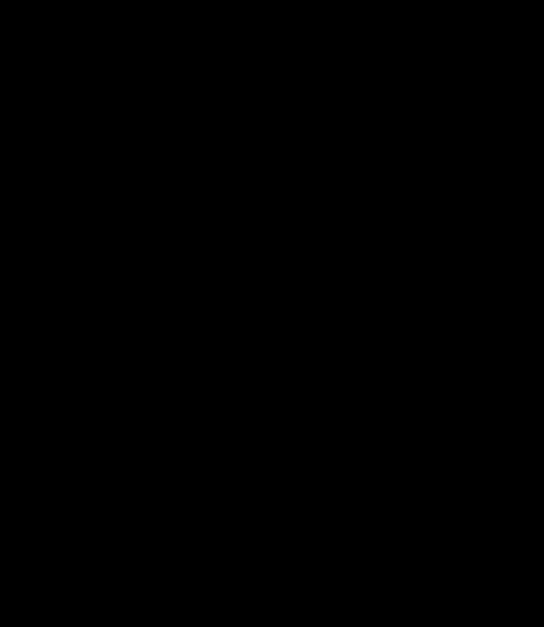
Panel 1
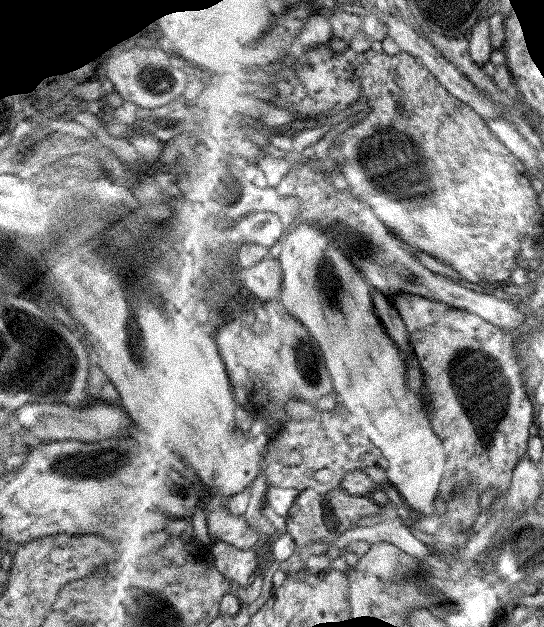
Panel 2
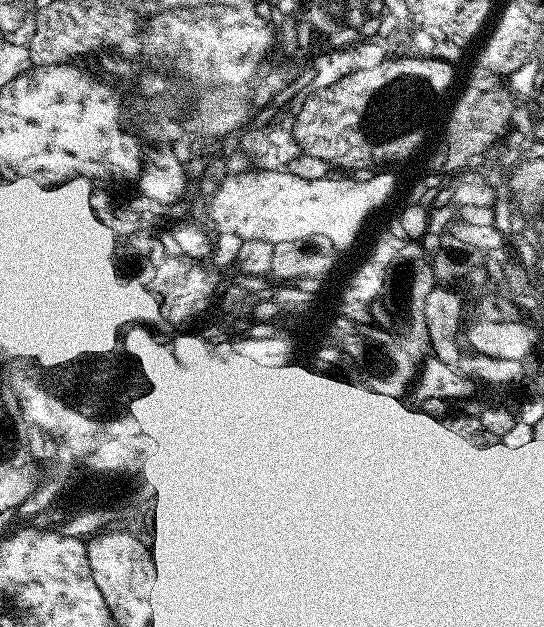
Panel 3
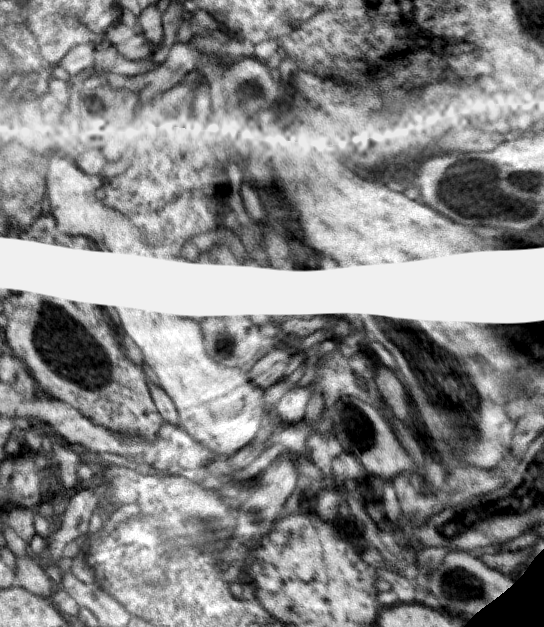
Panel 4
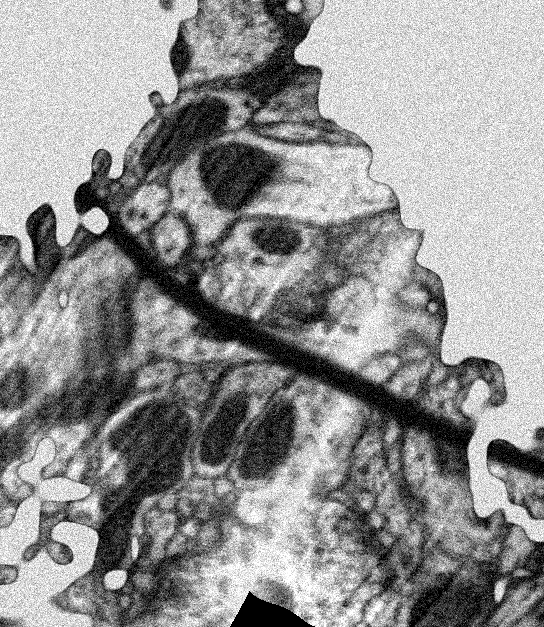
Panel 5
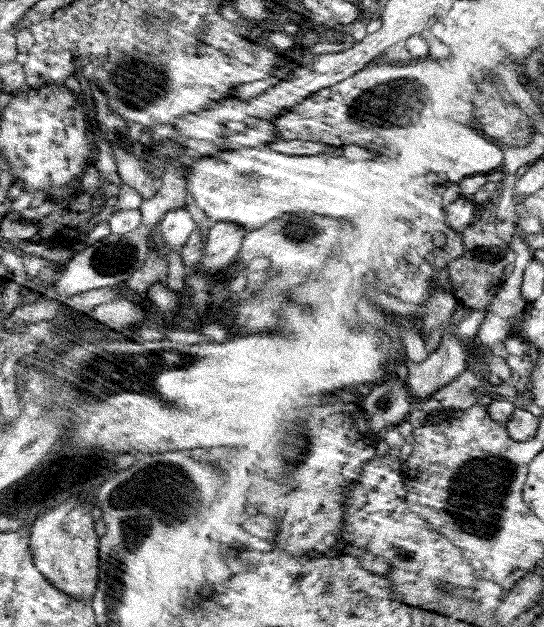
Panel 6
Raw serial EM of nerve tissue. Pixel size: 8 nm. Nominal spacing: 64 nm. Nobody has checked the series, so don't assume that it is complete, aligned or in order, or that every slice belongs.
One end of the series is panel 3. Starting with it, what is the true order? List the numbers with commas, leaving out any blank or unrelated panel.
3, 4, 6, 2, 5

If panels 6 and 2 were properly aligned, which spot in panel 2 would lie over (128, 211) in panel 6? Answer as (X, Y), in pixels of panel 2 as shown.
(266, 177)

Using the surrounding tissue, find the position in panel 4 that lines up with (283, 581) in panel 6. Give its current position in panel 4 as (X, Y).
(482, 51)

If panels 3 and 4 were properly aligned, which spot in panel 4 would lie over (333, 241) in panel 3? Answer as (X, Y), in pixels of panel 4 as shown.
(203, 341)

